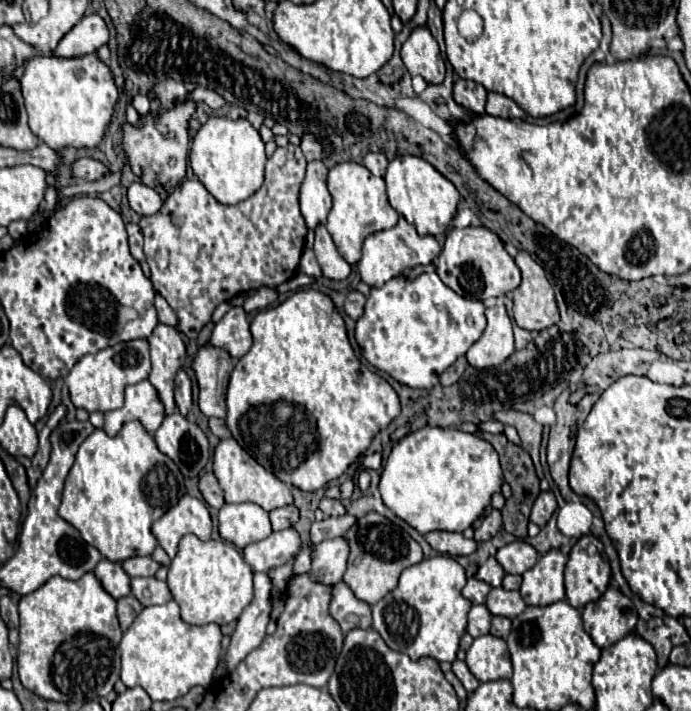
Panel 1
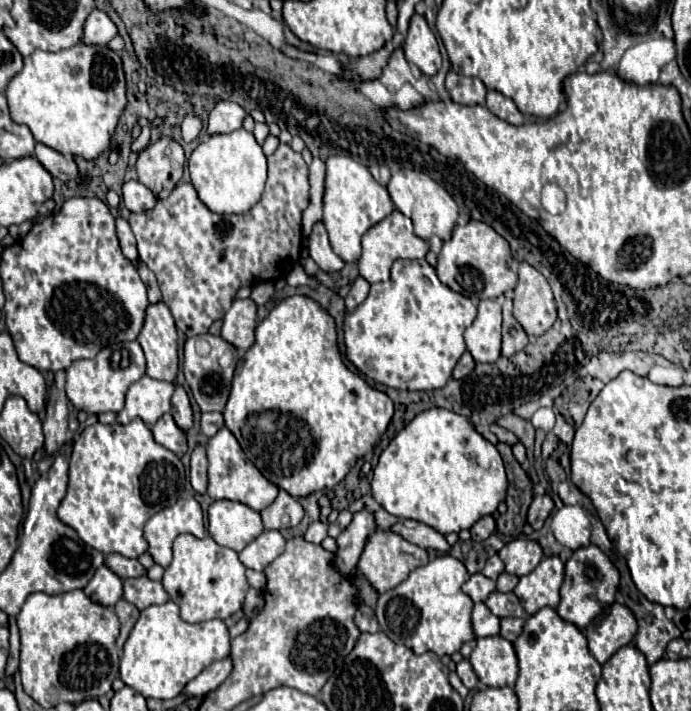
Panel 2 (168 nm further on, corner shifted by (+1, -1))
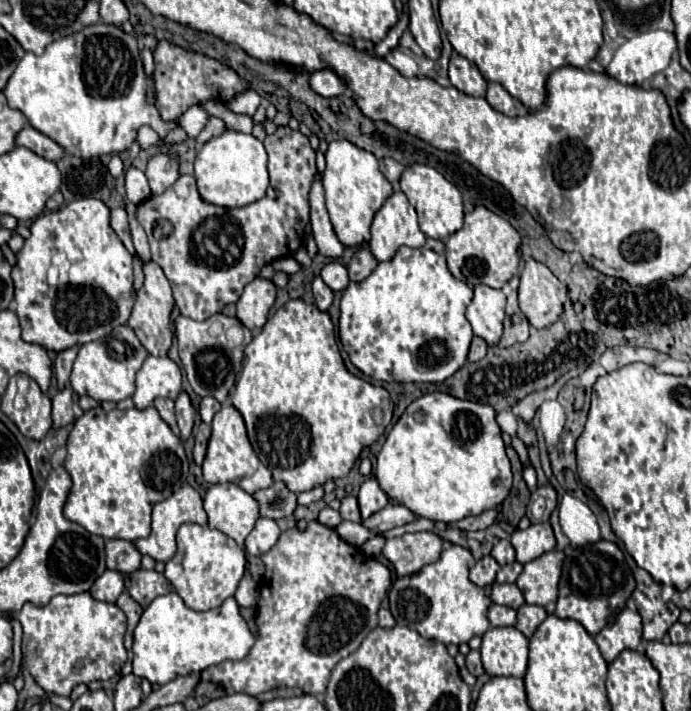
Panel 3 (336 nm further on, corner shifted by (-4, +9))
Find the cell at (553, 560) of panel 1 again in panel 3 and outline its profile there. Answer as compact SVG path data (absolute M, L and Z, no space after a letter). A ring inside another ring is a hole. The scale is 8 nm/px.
M550 550L532 562L524 564L522 574L516 580L516 586L526 598L526 604L548 606L558 598L558 580L564 552Z

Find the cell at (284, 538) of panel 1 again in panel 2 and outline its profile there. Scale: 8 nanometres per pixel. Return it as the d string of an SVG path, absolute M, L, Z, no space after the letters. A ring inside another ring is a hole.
M265 530L257 540L253 540L249 546L245 546L239 552L241 562L257 572L263 572L269 562L273 562L277 556L281 556L285 550L285 538L277 530Z

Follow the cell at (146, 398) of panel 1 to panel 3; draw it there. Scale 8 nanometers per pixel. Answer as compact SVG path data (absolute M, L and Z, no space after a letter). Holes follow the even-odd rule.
M148 356L136 374L136 408L148 408L158 396L176 400L180 394L180 382L182 374L176 362L172 362L168 356Z

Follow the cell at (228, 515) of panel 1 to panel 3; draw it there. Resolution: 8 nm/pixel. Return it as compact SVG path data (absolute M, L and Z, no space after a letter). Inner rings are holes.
M214 484L208 488L204 496L204 510L208 514L208 526L214 530L220 530L234 538L240 546L244 546L246 536L252 532L256 520L258 520L258 502L246 494L236 484Z

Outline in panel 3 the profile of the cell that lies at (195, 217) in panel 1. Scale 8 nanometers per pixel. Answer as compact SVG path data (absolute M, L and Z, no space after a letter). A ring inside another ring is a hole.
M280 126L264 138L268 152L270 186L266 196L242 206L222 208L208 204L196 190L194 176L180 176L166 192L150 196L136 210L142 228L148 234L152 260L164 270L180 314L194 320L206 320L226 304L240 298L244 286L276 258L294 256L302 246L308 224L308 192L316 174L316 154L300 130ZM158 220L172 224L172 234L156 240L154 226Z

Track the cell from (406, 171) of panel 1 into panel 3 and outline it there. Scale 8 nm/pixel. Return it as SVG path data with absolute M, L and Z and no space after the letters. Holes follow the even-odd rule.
M412 164L404 170L400 178L400 190L406 194L408 202L416 208L418 214L418 226L428 238L446 240L450 234L462 228L462 194L460 190L450 184L438 170L424 166L424 164Z

